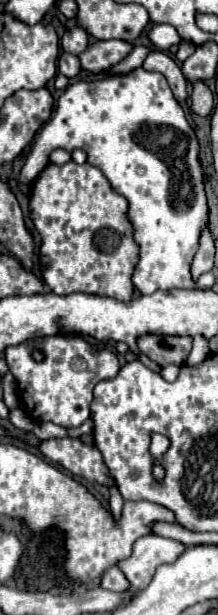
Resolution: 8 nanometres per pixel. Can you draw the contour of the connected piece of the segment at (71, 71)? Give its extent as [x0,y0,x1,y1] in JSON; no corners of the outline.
[57,54,83,80]

